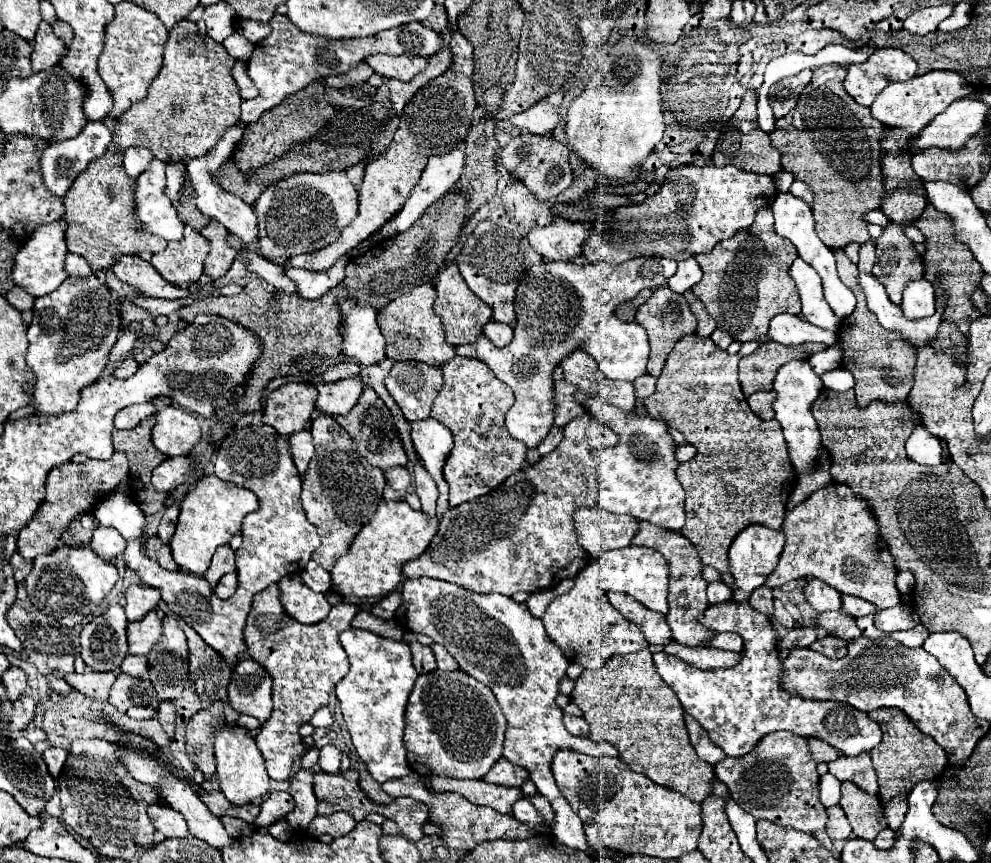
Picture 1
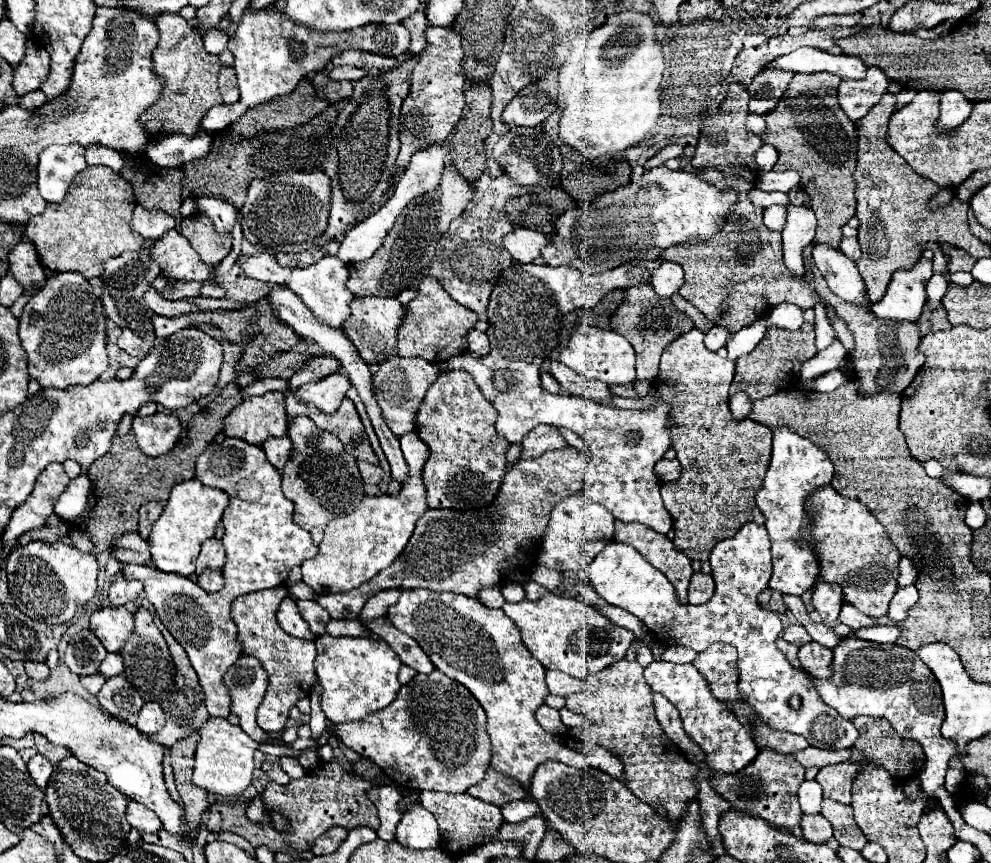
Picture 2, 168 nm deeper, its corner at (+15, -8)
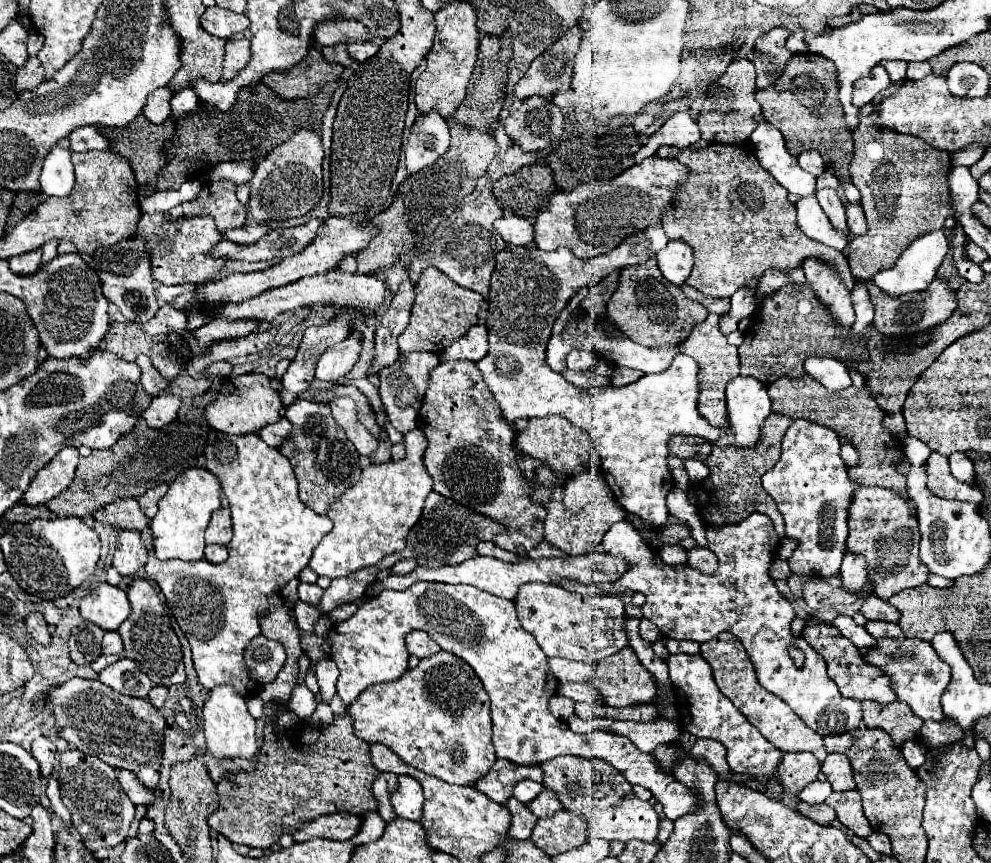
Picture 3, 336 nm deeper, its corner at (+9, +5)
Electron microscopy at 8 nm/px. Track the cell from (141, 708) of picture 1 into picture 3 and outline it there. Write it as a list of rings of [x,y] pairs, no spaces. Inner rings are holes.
[[[118,659],[114,665],[106,667],[106,671],[98,675],[98,681],[102,681],[104,685],[112,687],[122,695],[138,697],[138,699],[146,699],[152,687],[148,675],[142,673],[138,665],[130,659]]]

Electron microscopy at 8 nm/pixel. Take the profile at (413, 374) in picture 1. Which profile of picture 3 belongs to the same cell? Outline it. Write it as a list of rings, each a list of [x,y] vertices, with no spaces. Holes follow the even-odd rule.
[[[420,351],[420,353],[400,355],[400,359],[394,365],[384,367],[380,371],[380,387],[378,387],[380,399],[384,403],[386,413],[390,415],[392,425],[400,433],[408,433],[408,431],[418,427],[418,411],[420,411],[424,393],[426,393],[428,383],[430,383],[430,371],[434,367],[438,367],[438,365],[440,365],[438,353],[434,353],[434,351]]]

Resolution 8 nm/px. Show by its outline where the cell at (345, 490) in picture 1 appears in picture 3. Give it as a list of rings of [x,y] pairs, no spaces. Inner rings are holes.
[[[298,399],[286,407],[284,415],[294,425],[294,429],[290,437],[282,443],[280,453],[294,467],[302,503],[306,503],[314,513],[326,515],[330,503],[336,501],[348,487],[358,483],[358,479],[362,477],[358,451],[346,439],[346,433],[338,427],[338,423],[334,423],[334,417],[330,415],[330,407],[326,405]]]

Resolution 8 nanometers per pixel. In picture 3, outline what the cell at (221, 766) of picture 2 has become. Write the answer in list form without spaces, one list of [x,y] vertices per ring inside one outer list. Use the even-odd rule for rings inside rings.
[[[220,685],[214,691],[208,693],[208,699],[202,709],[202,729],[206,735],[206,745],[208,753],[216,759],[254,759],[258,755],[258,745],[256,745],[256,719],[250,717],[244,697],[240,697],[234,687]]]

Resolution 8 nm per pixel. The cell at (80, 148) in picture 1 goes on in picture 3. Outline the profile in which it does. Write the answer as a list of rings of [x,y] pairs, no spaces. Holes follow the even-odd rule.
[[[60,145],[52,147],[52,151],[44,159],[40,185],[46,195],[66,197],[74,187],[74,167],[72,167],[72,151]]]

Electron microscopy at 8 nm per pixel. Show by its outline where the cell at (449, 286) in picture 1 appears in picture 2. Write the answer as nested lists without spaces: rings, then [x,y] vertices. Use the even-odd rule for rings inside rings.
[[[424,278],[418,284],[418,296],[406,304],[406,316],[404,324],[400,326],[400,340],[398,340],[398,356],[412,358],[420,356],[428,362],[440,364],[452,356],[466,352],[466,334],[474,328],[478,316],[464,308],[462,304],[456,304],[448,292],[436,284],[432,278]]]

